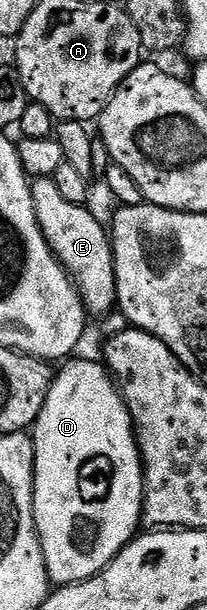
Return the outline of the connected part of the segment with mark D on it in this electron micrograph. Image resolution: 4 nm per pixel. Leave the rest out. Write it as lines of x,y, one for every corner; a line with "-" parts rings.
73,358
62,372
58,371
53,377
53,385
49,388
47,398
43,402
43,410
33,423
31,435
33,437
33,517
37,527
37,536
41,539
43,558
47,566
47,574
54,585
64,586
78,584
81,580
90,580
99,574
117,557
130,540
138,535
141,519
141,504
145,500
145,473
141,470
141,452
137,449
137,437
133,434
133,420
125,405
124,398
117,390
113,377
109,375
104,363
93,360
77,360

